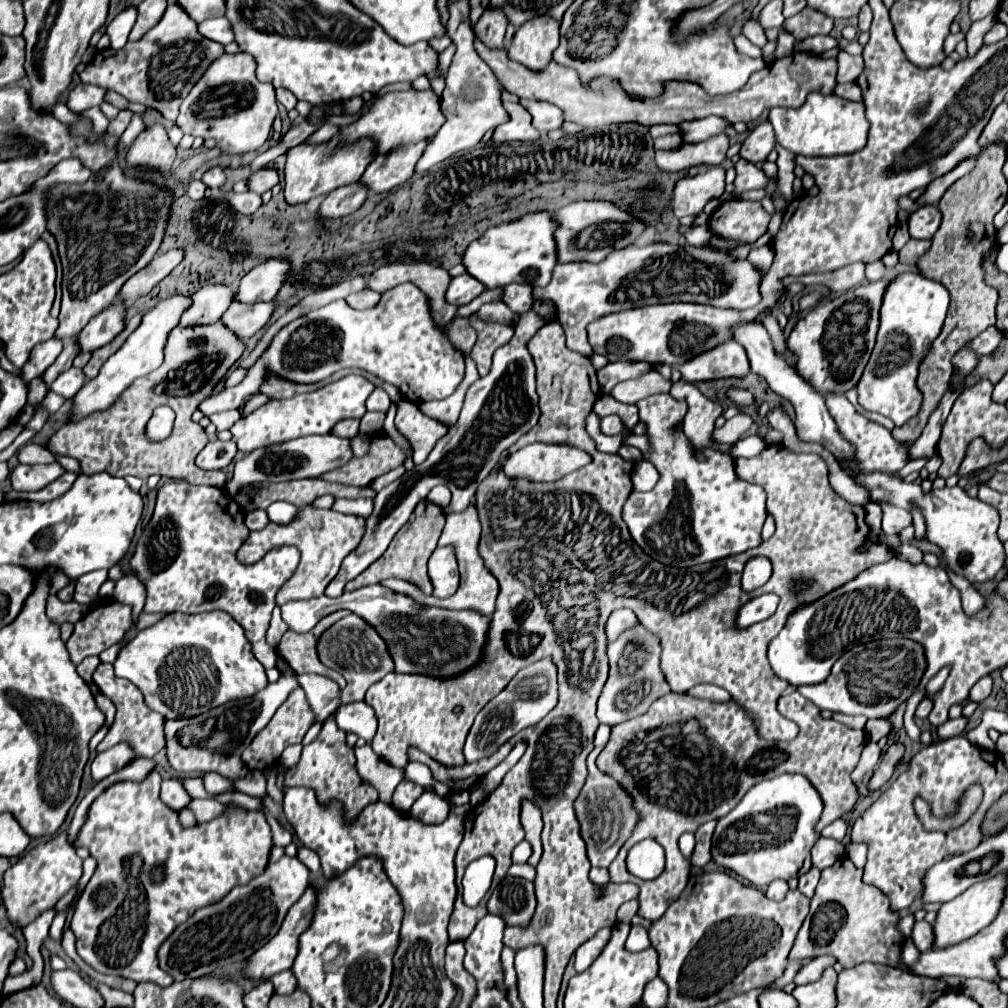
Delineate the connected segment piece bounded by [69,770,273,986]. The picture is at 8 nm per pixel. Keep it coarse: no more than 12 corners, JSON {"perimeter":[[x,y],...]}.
{"perimeter":[[161,776],[117,782],[75,848],[69,928],[97,972],[169,986],[157,950],[265,872],[259,810],[195,828]]}

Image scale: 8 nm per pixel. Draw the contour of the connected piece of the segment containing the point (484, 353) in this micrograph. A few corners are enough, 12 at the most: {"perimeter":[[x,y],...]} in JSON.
{"perimeter":[[473,322],[479,338],[471,350],[481,377],[514,334],[513,326]]}

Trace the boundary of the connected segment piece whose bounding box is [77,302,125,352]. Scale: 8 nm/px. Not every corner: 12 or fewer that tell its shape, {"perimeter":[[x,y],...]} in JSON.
{"perimeter":[[125,304],[87,322],[77,336],[79,352],[95,352],[123,328]]}

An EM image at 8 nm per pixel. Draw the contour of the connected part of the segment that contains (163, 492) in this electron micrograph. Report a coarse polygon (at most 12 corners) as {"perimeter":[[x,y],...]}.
{"perimeter":[[163,484],[131,566],[145,612],[225,610],[269,670],[265,624],[299,550],[241,564],[244,509]]}

